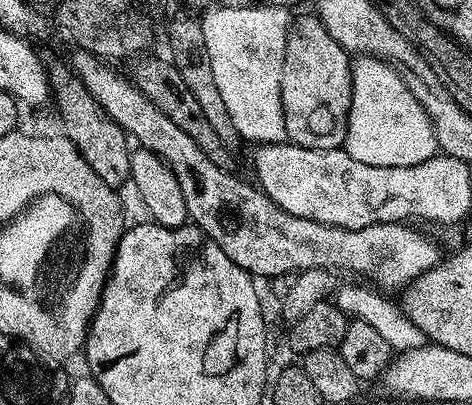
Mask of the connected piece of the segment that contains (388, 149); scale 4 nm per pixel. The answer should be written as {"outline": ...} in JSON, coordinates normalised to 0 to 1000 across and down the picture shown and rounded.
{"outline":[[[782,136],[761,138],[748,153],[746,178],[750,183],[750,232],[742,257],[742,294],[733,301],[733,353],[729,360],[733,375],[746,383],[746,393],[763,393],[763,402],[788,402],[788,412],[873,412],[898,402],[909,388],[922,385],[919,309],[911,299],[911,286],[898,274],[894,257],[881,244],[881,235],[873,235],[873,225],[864,225],[864,215],[847,195],[843,178],[818,151]]]}

